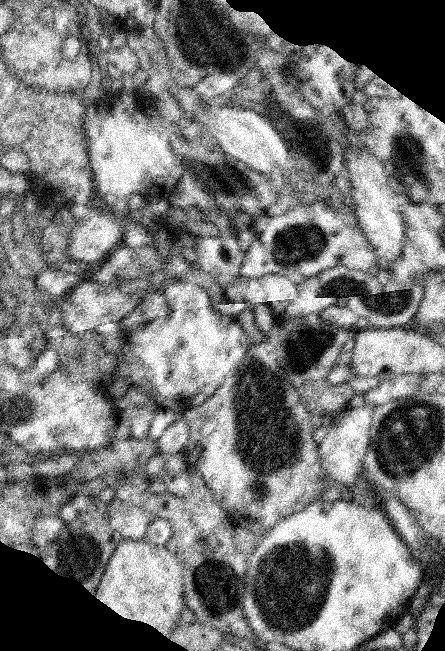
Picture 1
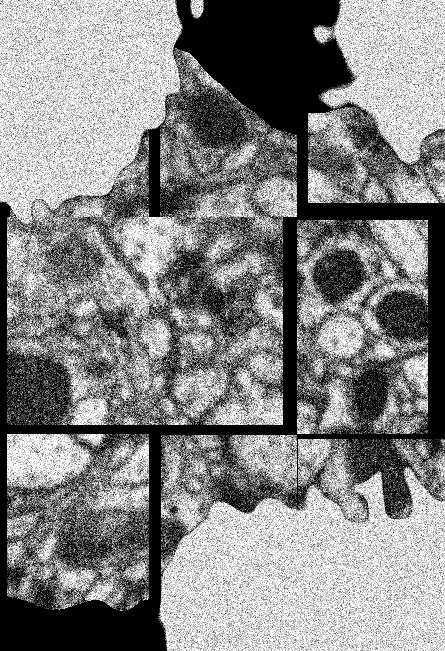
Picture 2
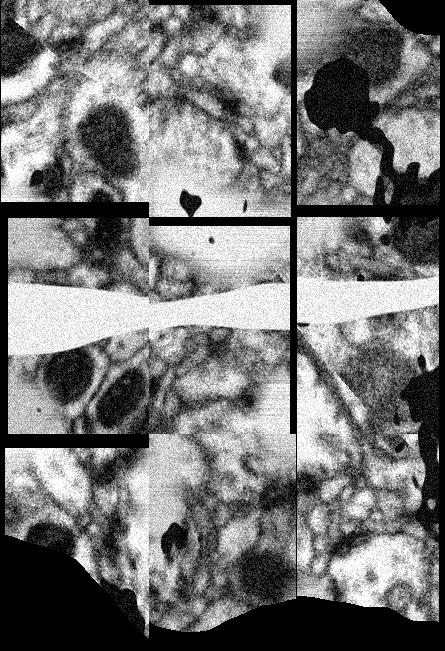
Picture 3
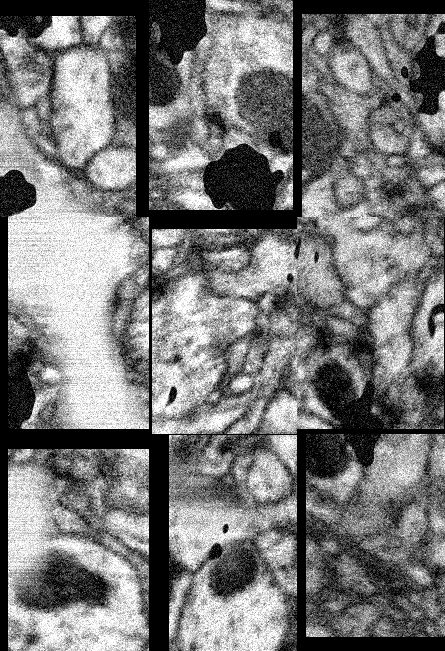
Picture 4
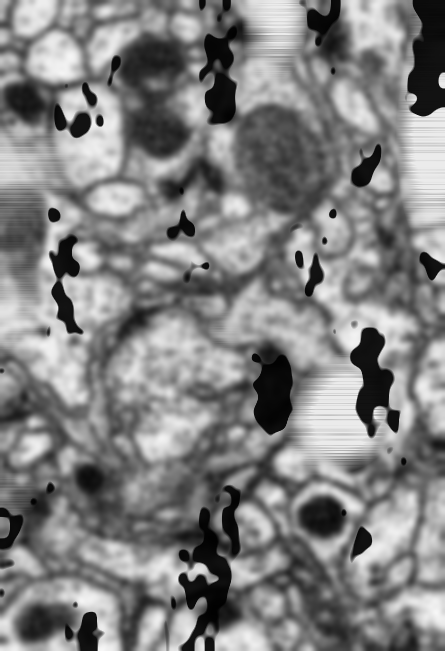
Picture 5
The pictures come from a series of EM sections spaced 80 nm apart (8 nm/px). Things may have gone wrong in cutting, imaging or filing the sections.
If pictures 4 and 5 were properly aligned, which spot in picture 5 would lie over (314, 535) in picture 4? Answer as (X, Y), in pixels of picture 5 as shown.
(311, 601)

